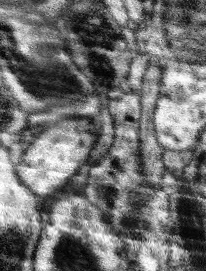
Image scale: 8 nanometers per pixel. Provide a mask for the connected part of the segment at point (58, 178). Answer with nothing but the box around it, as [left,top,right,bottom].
[19,117,99,197]

